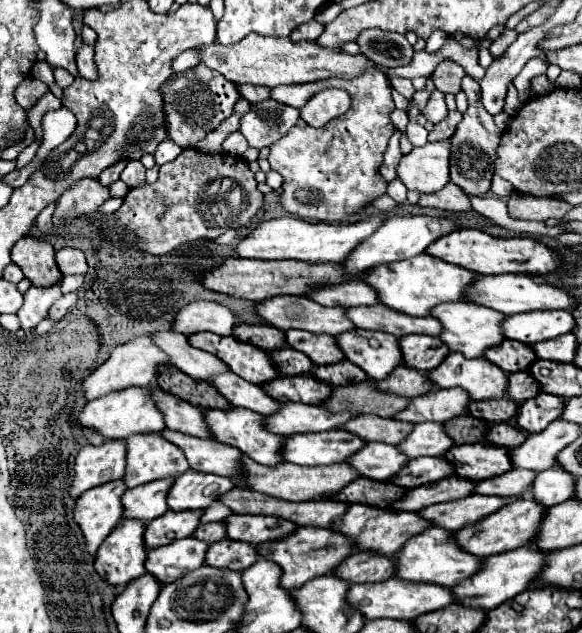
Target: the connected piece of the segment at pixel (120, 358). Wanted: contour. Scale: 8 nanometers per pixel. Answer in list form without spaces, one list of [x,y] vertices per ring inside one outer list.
[[[147,333],[143,337],[135,337],[135,339],[131,339],[131,343],[123,343],[119,347],[115,347],[111,357],[85,379],[85,383],[83,383],[85,397],[91,401],[91,399],[97,399],[105,393],[117,391],[117,389],[125,389],[131,385],[147,385],[147,383],[155,381],[155,375],[159,375],[159,363],[171,363],[171,361],[167,359],[167,353],[163,353],[155,345],[153,335]]]

